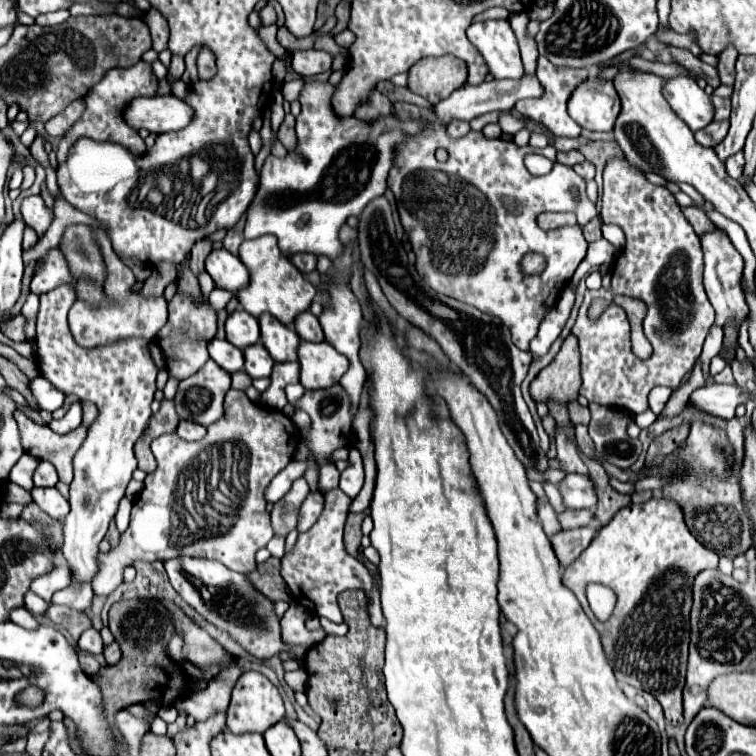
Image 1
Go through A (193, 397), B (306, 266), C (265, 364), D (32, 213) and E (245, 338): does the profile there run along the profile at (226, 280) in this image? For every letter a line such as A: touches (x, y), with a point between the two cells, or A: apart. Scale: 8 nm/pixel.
A: apart
B: apart
C: apart
D: apart
E: apart

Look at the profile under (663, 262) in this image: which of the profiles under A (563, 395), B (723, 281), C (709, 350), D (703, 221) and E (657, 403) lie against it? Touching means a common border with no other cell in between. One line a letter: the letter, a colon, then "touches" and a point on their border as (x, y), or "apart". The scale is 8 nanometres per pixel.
A: touches (579, 361)
B: touches (703, 281)
C: touches (704, 342)
D: touches (689, 222)
E: touches (652, 389)

